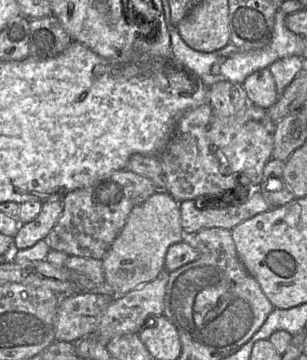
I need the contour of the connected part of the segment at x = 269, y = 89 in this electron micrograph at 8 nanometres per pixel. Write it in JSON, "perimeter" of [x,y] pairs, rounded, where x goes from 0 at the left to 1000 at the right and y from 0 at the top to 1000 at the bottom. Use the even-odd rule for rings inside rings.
{"perimeter":[[[876,189],[814,206],[788,231],[811,281],[857,303],[883,297],[906,275],[893,214]]]}

